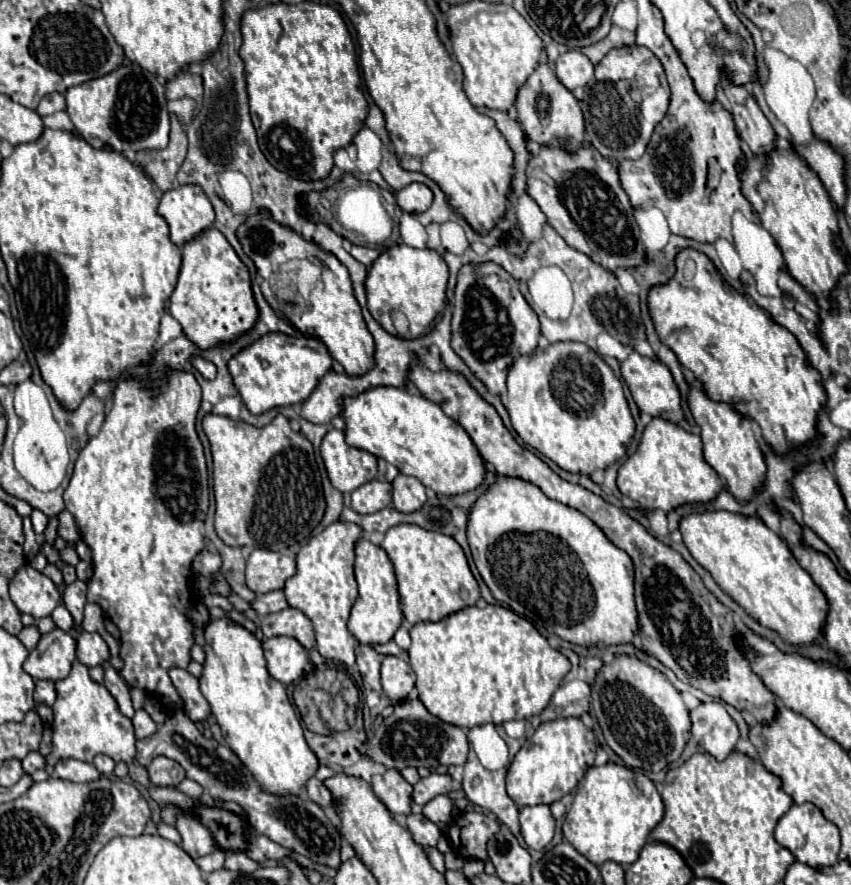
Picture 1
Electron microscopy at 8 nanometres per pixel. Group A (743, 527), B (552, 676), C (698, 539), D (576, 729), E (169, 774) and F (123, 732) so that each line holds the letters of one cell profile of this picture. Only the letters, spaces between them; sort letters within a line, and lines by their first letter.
A C
B
D
E
F

